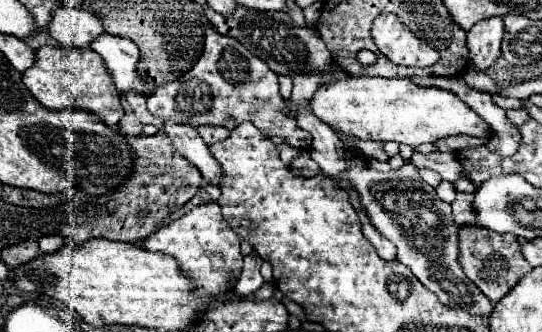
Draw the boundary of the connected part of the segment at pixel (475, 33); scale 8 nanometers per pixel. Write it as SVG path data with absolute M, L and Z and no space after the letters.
M491 17L483 19L467 31L467 49L471 65L477 71L489 69L497 59L503 39L503 19Z

